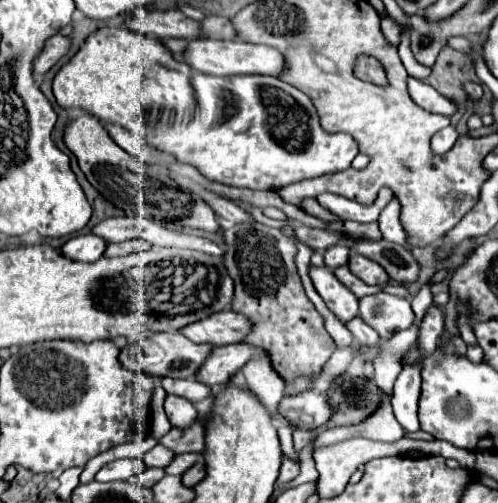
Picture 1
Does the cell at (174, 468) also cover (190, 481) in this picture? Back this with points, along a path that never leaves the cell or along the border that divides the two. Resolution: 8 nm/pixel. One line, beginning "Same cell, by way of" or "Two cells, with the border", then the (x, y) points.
Two cells, with the border (181, 476), (189, 467), (198, 463), (201, 459)

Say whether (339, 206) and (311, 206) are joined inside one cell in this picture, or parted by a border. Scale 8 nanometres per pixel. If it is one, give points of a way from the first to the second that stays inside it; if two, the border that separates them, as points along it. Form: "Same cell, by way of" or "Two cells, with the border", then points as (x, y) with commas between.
Two cells, with the border (317, 198), (321, 207), (330, 211), (332, 215), (335, 215), (340, 220)

